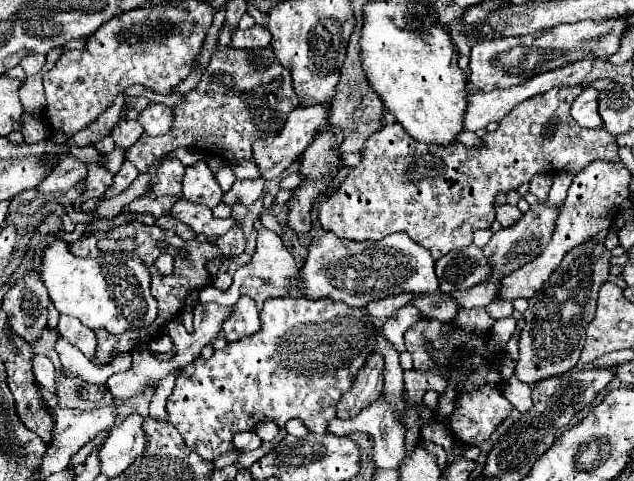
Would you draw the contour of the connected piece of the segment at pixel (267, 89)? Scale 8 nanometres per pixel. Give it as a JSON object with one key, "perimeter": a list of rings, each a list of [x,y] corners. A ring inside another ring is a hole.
{"perimeter":[[[226,46],[212,54],[198,86],[190,90],[180,104],[172,106],[172,132],[152,138],[142,134],[138,142],[126,148],[124,160],[132,162],[140,174],[162,156],[182,146],[230,162],[252,160],[252,144],[264,136],[276,136],[284,126],[288,112],[298,106],[300,102],[292,88],[292,76],[278,62],[272,48],[236,50]]]}

